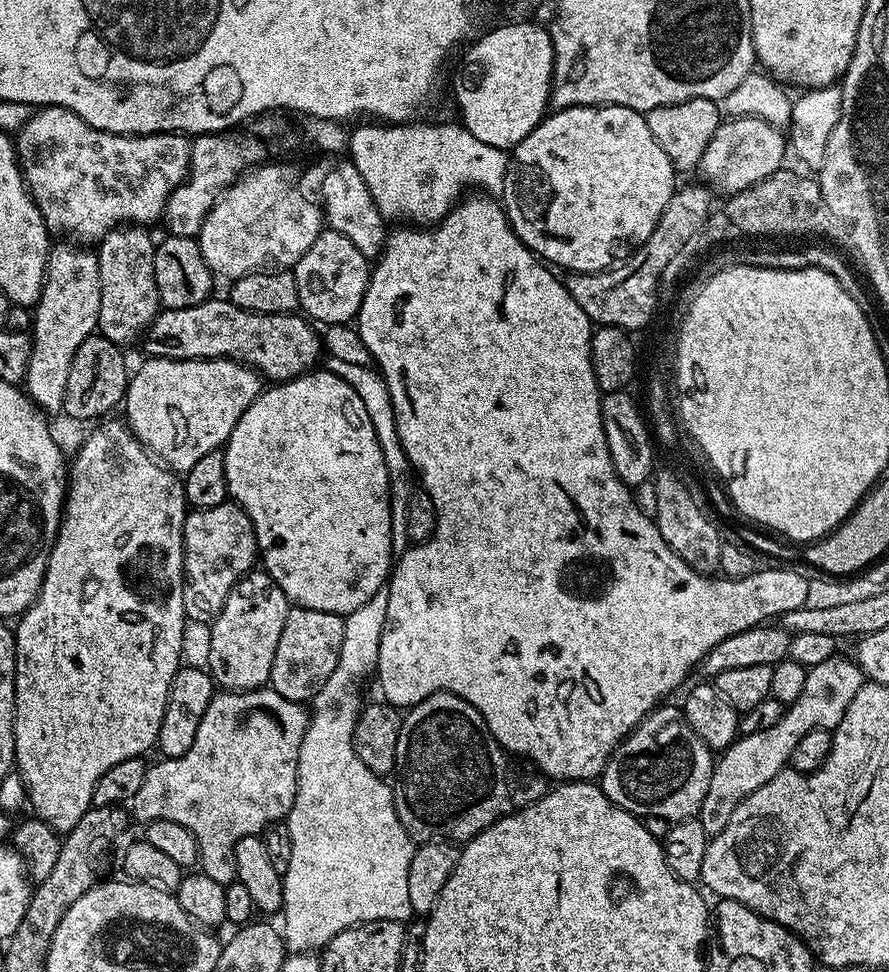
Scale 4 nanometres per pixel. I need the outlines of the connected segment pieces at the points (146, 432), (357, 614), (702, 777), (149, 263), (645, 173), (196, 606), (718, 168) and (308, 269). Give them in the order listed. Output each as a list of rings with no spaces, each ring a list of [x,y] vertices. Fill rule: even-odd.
[[[165,356],[145,359],[140,369],[131,373],[122,412],[140,443],[177,474],[187,474],[206,454],[223,449],[238,418],[262,391],[262,380],[255,368],[234,360],[171,360]]]
[[[382,587],[378,590],[378,594],[374,594],[374,598],[370,598],[370,602],[358,606],[358,610],[354,610],[349,616],[344,617],[344,637],[342,638],[342,650],[338,654],[338,666],[334,666],[334,674],[330,674],[326,686],[322,686],[322,690],[314,697],[314,703],[310,708],[308,729],[302,738],[302,746],[298,754],[296,797],[294,798],[294,806],[286,817],[286,823],[290,830],[290,866],[282,874],[284,882],[284,906],[282,909],[284,928],[282,927],[282,935],[289,953],[315,953],[317,950],[323,949],[324,945],[334,939],[337,934],[345,932],[348,928],[354,928],[358,924],[369,924],[375,920],[408,922],[414,916],[412,907],[410,906],[410,893],[406,890],[406,874],[410,874],[410,858],[414,851],[413,837],[409,836],[408,831],[402,826],[402,822],[396,813],[396,799],[392,797],[393,785],[385,777],[374,774],[374,770],[370,770],[370,766],[366,766],[366,762],[362,762],[362,758],[358,758],[358,754],[352,745],[354,726],[356,725],[356,719],[360,716],[360,709],[362,707],[362,700],[359,700],[360,683],[368,675],[373,675],[376,672],[378,646],[382,638],[382,630],[386,626],[387,601],[388,589],[387,587]]]
[[[661,706],[655,708],[639,726],[610,754],[604,771],[598,777],[598,786],[619,808],[625,808],[634,816],[641,818],[657,816],[670,822],[693,819],[702,806],[702,798],[706,798],[706,790],[710,786],[714,767],[713,749],[707,748],[694,734],[694,730],[684,719],[681,709]]]
[[[121,226],[105,234],[98,244],[100,262],[100,323],[99,335],[121,346],[137,343],[138,337],[156,320],[161,311],[160,295],[154,278],[154,258],[156,257],[157,241],[147,236],[140,226]]]
[[[613,104],[585,106],[583,108],[561,108],[545,115],[540,125],[521,144],[517,144],[515,148],[511,149],[508,172],[505,174],[502,193],[502,208],[503,211],[508,213],[508,223],[511,224],[516,237],[541,261],[547,262],[557,269],[565,268],[565,273],[568,274],[600,272],[613,267],[618,258],[625,255],[623,252],[627,250],[628,244],[639,246],[645,240],[651,238],[651,234],[660,220],[662,210],[666,210],[666,202],[670,202],[673,192],[678,187],[676,175],[678,175],[676,165],[670,162],[666,150],[662,150],[662,146],[658,146],[654,134],[650,134],[650,126],[645,113],[635,112],[626,106],[614,106]]]
[[[225,502],[209,508],[189,511],[184,518],[184,566],[183,575],[188,575],[184,584],[184,615],[196,624],[211,625],[218,618],[232,585],[257,563],[256,535],[250,518],[235,502]]]
[[[738,116],[725,121],[725,124],[724,121],[717,123],[712,141],[706,146],[698,165],[698,172],[717,193],[744,191],[782,168],[786,136],[781,129],[757,116]]]
[[[325,230],[294,265],[294,275],[300,299],[299,311],[309,321],[321,320],[324,326],[347,324],[355,321],[362,306],[370,275],[370,260],[358,250],[358,246],[354,246],[354,242],[350,242],[350,238]]]

